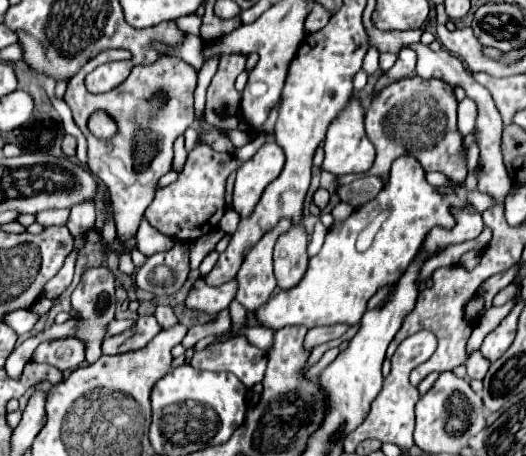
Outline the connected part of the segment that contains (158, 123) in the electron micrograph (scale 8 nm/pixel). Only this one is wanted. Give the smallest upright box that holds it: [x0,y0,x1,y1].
[64,49,196,245]

